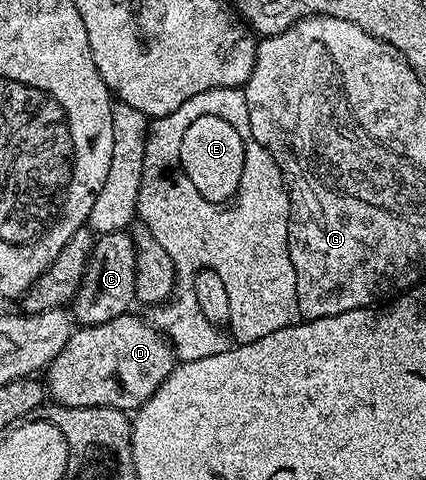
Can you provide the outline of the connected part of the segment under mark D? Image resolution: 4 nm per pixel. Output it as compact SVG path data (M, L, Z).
M129 312L118 316L114 320L106 320L106 324L94 324L93 326L80 326L73 329L70 340L66 340L66 348L62 348L62 352L58 352L58 356L53 358L46 367L46 394L49 399L57 406L109 406L115 410L123 410L125 412L135 412L140 409L142 404L146 404L146 400L150 400L150 396L154 396L156 389L164 383L170 376L172 367L177 365L178 358L172 355L174 350L173 343L169 342L151 321L135 318L135 313Z

